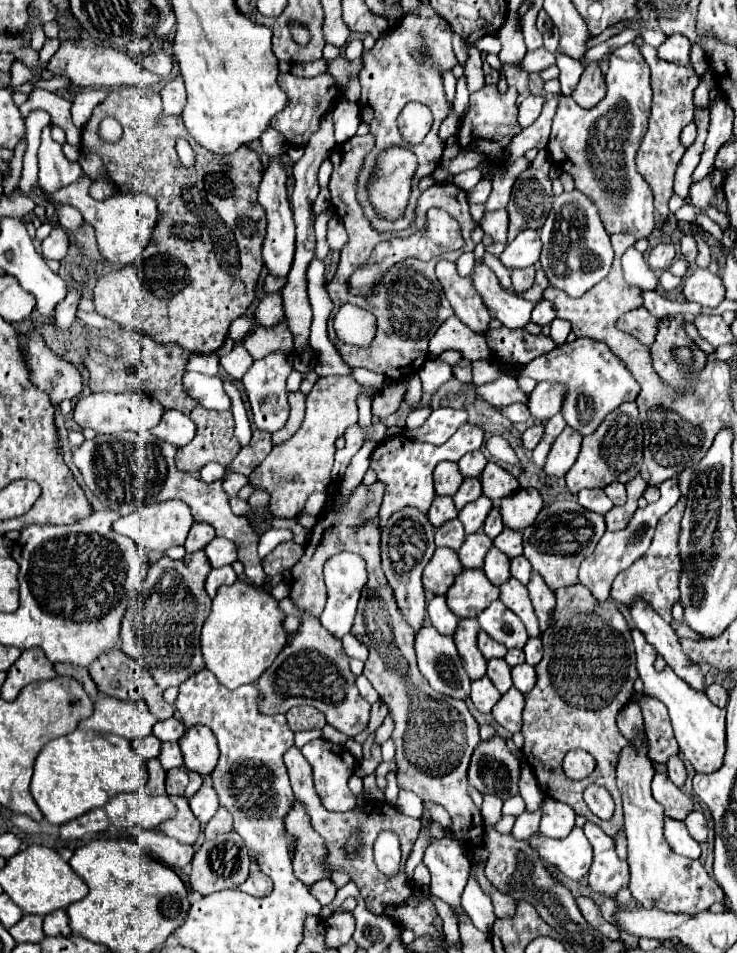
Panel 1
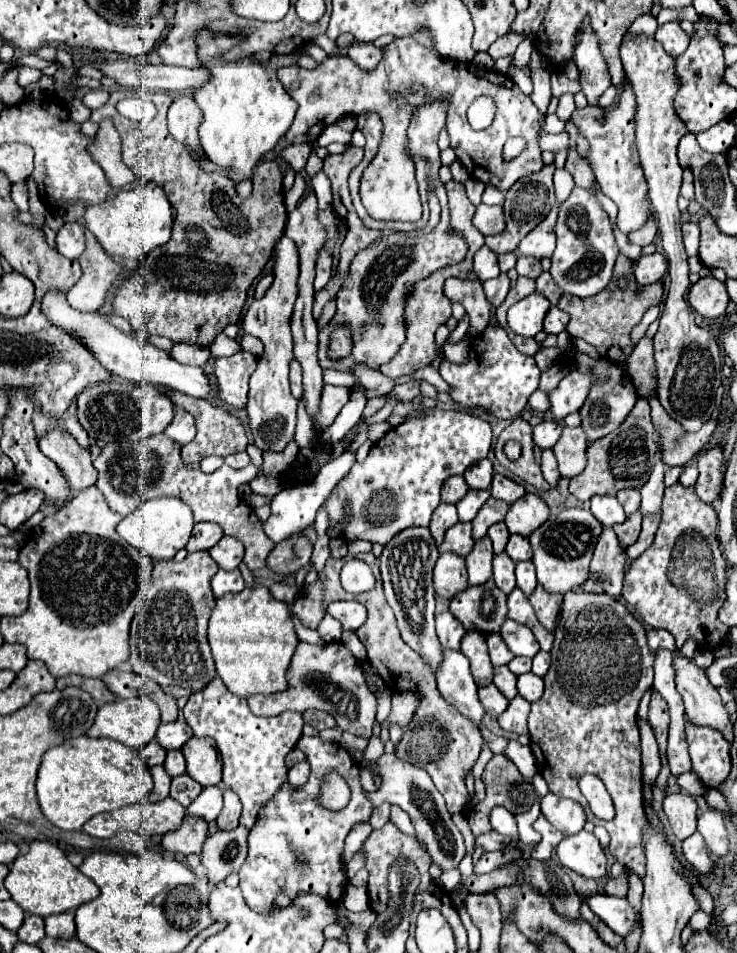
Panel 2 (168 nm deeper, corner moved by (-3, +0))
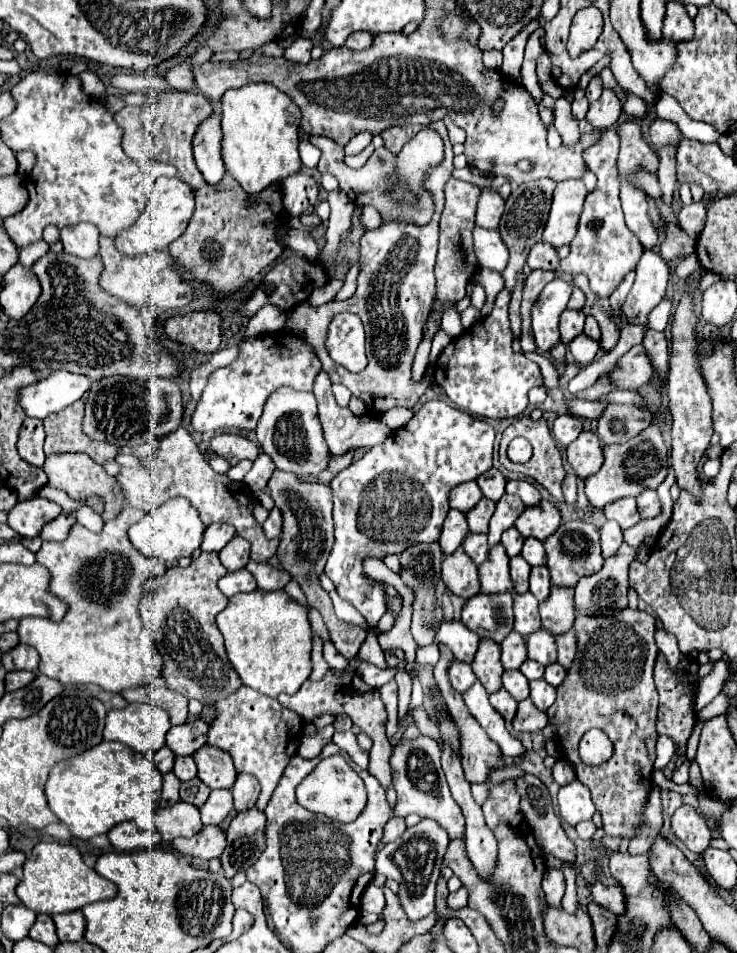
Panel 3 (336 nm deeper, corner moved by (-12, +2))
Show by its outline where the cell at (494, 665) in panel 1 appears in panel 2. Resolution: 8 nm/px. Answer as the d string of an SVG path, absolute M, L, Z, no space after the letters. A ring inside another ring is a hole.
M498 666L494 668L494 684L498 686L498 690L508 698L512 700L518 690L516 690L516 676L508 670L508 666Z

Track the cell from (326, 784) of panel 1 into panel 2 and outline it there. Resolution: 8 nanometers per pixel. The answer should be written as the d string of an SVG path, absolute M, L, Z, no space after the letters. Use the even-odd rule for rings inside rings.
M302 736L298 748L306 752L312 766L308 782L300 788L300 792L294 792L286 782L282 790L264 806L264 810L260 810L258 822L248 836L248 858L240 868L240 888L244 900L256 912L268 912L274 908L276 890L284 890L290 898L304 890L320 894L330 902L340 900L346 888L344 864L340 860L344 838L356 822L366 822L372 812L372 804L360 786L358 762L348 754L348 750L340 744L322 742L318 736ZM332 772L340 774L352 790L350 802L342 810L328 810L320 804L320 784Z

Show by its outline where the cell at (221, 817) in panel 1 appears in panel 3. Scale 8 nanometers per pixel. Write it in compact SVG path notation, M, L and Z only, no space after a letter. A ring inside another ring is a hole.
M239 772L231 792L233 792L233 798L235 798L235 810L237 812L241 812L245 808L251 808L257 802L257 796L259 796L257 778Z

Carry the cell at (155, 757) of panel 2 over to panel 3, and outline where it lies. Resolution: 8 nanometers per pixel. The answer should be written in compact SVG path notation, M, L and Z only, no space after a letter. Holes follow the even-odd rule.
M165 746L161 748L161 752L155 752L155 766L161 774L167 774L173 770L173 762L175 762L175 754Z

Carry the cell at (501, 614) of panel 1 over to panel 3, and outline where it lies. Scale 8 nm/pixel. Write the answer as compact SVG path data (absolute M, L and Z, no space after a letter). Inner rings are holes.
M545 630L533 632L533 636L527 638L527 650L529 658L537 660L543 666L549 666L557 662L557 646L555 646L555 636Z

